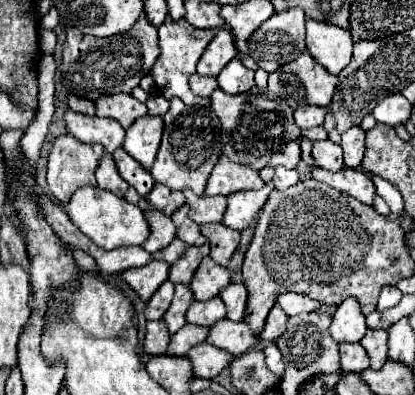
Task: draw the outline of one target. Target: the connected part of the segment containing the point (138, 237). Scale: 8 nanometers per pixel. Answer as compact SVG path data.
M85 186L79 188L69 204L67 204L67 214L71 218L71 222L85 234L89 236L97 246L105 248L105 250L113 250L119 246L135 246L135 244L143 244L151 230L147 224L147 218L143 214L143 210L119 196L115 196L113 192L107 192L99 186Z

